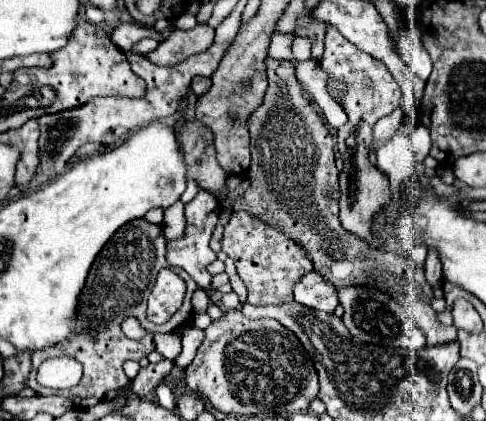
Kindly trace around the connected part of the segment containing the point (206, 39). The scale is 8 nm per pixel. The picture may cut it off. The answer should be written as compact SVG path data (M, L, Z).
M198 23L194 29L188 29L188 31L174 29L170 33L170 37L166 37L166 41L162 41L146 57L154 65L170 67L170 65L178 65L180 61L188 59L190 55L196 55L196 53L208 49L212 45L212 41L214 41L214 29L206 23Z

